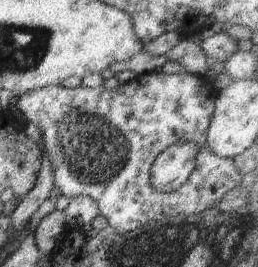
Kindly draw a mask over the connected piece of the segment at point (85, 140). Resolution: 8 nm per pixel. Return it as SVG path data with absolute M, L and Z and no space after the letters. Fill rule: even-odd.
M181 70L177 73L163 73L163 71L150 71L147 73L141 73L137 75L134 79L127 81L124 84L117 85L115 90L105 90L103 85L100 85L97 88L89 87L75 87L70 89L67 87L62 87L61 85L57 86L47 86L41 87L35 90L30 90L25 92L17 98L16 108L19 109L28 122L35 124L41 132L43 132L42 140L45 145L45 151L47 156L51 158L51 166L53 166L53 178L55 178L55 186L57 190L61 192L63 196L68 197L78 197L78 196L89 196L95 200L98 204L98 209L100 210L101 216L107 220L110 224L109 226L115 228L117 233L128 233L129 231L135 230L136 228L141 228L149 222L153 222L162 218L169 218L175 216L185 216L185 215L197 215L205 212L207 209L215 209L219 206L219 202L223 200L223 197L231 190L236 190L240 187L242 180L242 175L239 174L237 168L235 168L233 159L231 158L221 158L216 154L213 154L209 148L207 148L207 132L208 126L210 124L210 118L214 112L215 98L218 94L218 89L213 86L213 83L208 77L201 78L201 76L195 76L187 70ZM175 142L191 142L195 146L199 146L199 154L196 156L195 170L191 172L189 180L178 188L170 193L162 193L158 190L155 190L150 183L150 170L155 162L155 159L163 150L169 148Z

